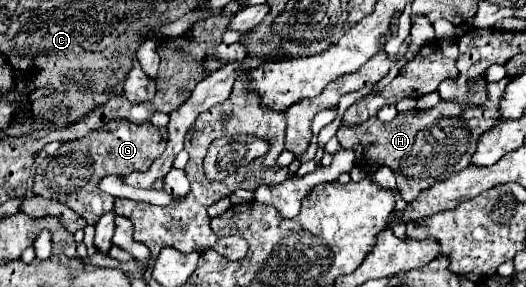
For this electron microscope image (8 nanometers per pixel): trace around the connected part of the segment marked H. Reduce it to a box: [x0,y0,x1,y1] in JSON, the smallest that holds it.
[337,79,509,203]

